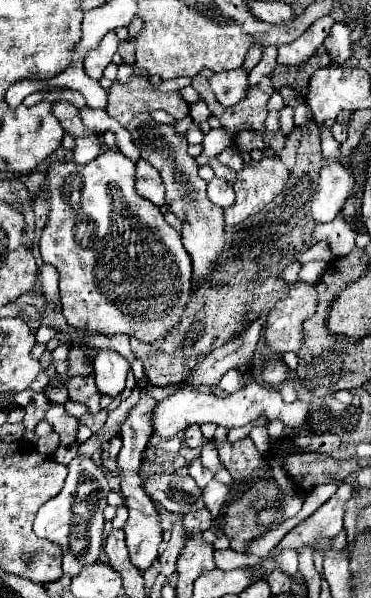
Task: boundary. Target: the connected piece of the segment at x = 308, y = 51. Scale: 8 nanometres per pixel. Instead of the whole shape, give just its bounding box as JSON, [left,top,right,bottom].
[277,18,335,66]

